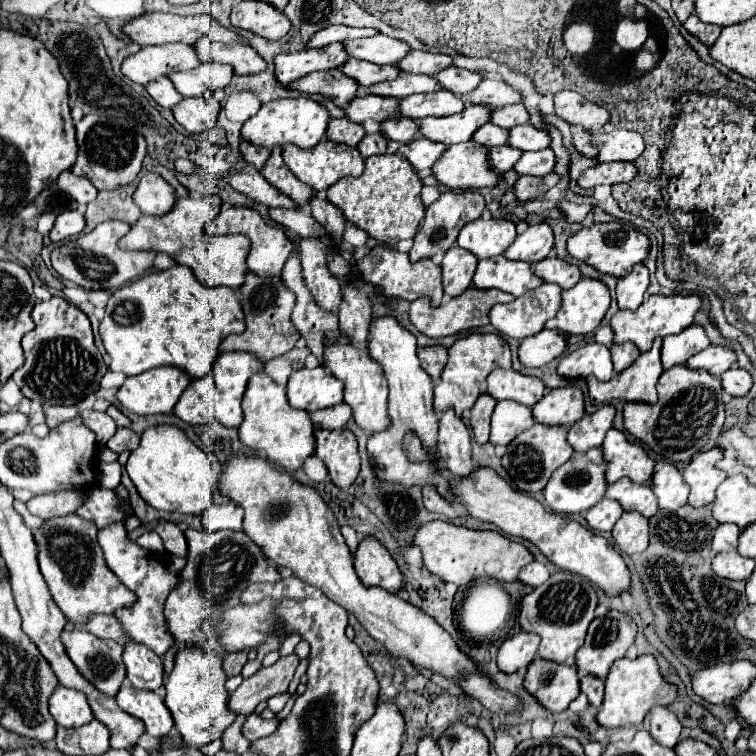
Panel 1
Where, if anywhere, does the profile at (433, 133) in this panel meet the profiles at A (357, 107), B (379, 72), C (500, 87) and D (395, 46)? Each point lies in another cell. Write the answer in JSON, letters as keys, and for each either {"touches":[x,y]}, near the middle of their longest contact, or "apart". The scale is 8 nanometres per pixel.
{"A":"apart","B":"apart","C":{"touches":[483,104]},"D":"apart"}

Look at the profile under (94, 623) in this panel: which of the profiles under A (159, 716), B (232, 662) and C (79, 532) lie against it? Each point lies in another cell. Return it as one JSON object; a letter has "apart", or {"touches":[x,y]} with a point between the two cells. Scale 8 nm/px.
{"A":"apart","B":"apart","C":{"touches":[96,614]}}

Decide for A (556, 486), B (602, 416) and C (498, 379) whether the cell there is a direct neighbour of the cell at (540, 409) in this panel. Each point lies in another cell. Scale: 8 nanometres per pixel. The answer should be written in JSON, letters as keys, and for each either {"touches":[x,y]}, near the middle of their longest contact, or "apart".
{"A":"apart","B":{"touches":[576,421]},"C":{"touches":[539,399]}}

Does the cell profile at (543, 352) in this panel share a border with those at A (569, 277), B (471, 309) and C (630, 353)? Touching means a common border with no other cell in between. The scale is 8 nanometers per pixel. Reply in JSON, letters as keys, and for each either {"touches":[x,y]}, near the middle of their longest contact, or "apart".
{"A":"apart","B":"apart","C":"apart"}

